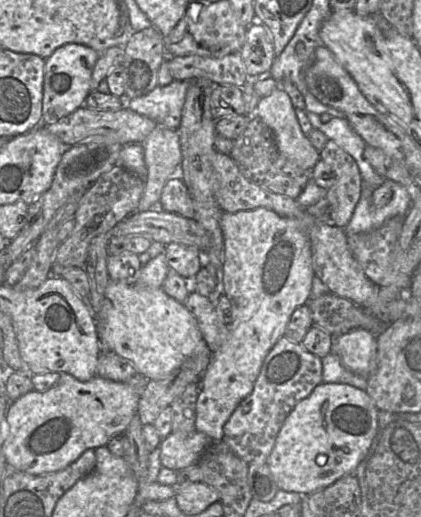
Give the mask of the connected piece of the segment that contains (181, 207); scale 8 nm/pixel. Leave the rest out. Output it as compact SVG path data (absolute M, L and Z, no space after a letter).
M176 169L165 182L161 197L161 208L194 218L194 205L192 197L182 179L182 169Z

